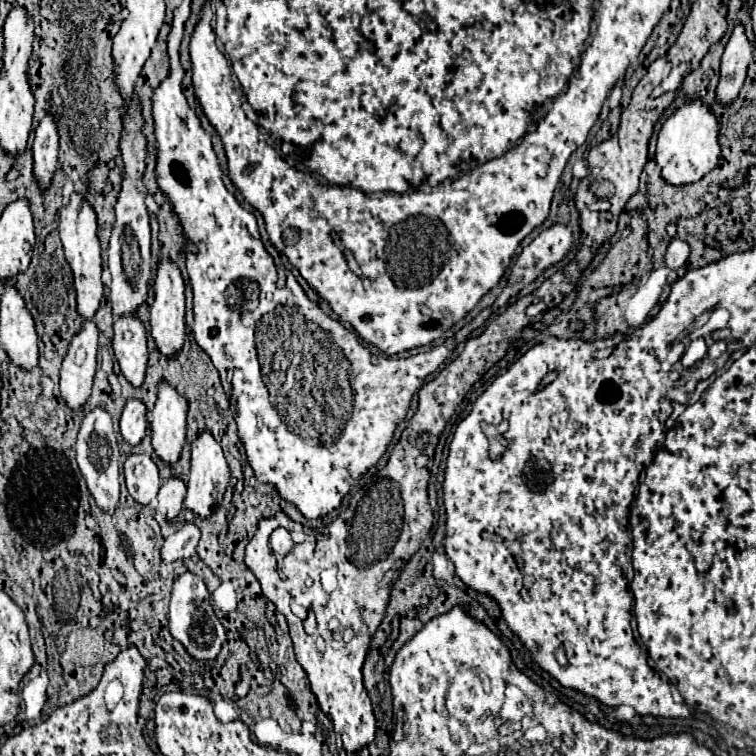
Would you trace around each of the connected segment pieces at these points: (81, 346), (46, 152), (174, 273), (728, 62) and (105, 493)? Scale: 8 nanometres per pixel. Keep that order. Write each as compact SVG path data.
M86 320L70 340L68 352L60 368L60 394L72 410L86 404L92 390L98 352L98 326Z
M46 112L46 116L40 120L38 128L34 130L34 144L32 144L32 154L34 154L34 176L42 188L50 184L50 178L56 170L58 162L58 128L56 128L56 118L54 114Z
M160 258L156 280L154 280L154 304L150 312L150 326L152 326L152 338L156 340L156 346L164 354L172 354L174 350L182 348L184 336L186 336L186 322L184 322L184 280L180 274L180 268L170 258Z
M736 24L732 30L732 36L726 44L722 66L720 66L720 84L718 84L718 98L724 104L730 104L736 100L744 80L748 64L752 62L752 44L746 36L744 24Z
M96 406L90 410L80 426L78 440L76 440L76 462L80 466L80 472L88 484L88 490L92 492L96 504L102 510L112 512L118 506L118 496L120 496L120 482L118 482L118 444L116 444L116 434L112 428L112 418L104 410L104 406Z

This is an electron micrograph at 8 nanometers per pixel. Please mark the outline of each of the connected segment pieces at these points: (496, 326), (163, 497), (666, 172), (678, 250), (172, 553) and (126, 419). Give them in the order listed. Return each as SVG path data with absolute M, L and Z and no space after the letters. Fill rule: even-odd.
M512 304L504 314L490 320L486 330L480 336L470 338L464 346L464 352L446 366L451 365L449 367L452 370L444 368L434 380L422 386L418 410L408 420L408 426L394 446L388 464L382 468L382 478L376 480L376 484L372 484L362 498L358 498L358 494L352 496L348 508L340 512L338 518L330 524L330 534L320 534L310 542L298 542L288 556L278 560L268 546L270 534L278 526L308 532L302 524L294 522L280 510L272 518L262 518L258 522L254 536L246 546L246 566L258 578L264 596L274 602L274 606L286 616L296 660L308 674L310 688L318 700L318 706L332 718L334 730L342 736L344 748L350 752L370 744L376 732L372 704L362 684L362 662L368 654L370 638L384 618L390 590L398 580L400 566L412 558L434 524L426 492L430 469L416 468L416 458L420 454L432 456L438 444L438 436L442 434L446 422L466 392L506 354L510 342L518 338L520 330L532 322L532 318L528 318L522 308L518 312L518 308L520 304ZM328 568L336 570L336 580L340 582L330 594L326 594L320 584L320 572ZM306 578L312 578L314 584L306 586ZM291 602L302 604L316 614L316 630L312 634L304 630L303 620L292 614ZM332 618L340 620L340 640L334 640L332 630L328 628L328 622ZM318 636L324 636L326 640L324 652L318 648Z
M170 476L168 480L164 480L158 492L158 510L166 520L176 520L184 496L186 496L186 484L182 482L180 476Z
M686 98L686 102L664 122L658 134L656 164L662 168L662 178L668 184L692 184L714 170L720 160L720 120L714 116L710 104L702 98Z
M674 238L668 246L668 252L666 252L666 266L672 268L672 270L680 268L682 264L686 264L686 260L690 256L690 250L692 248L690 248L688 242L684 242L680 238Z
M184 522L176 534L168 536L162 550L162 560L174 562L178 558L188 558L196 552L200 540L200 528L194 522Z
M128 398L122 418L120 418L120 434L130 444L140 444L148 428L146 420L146 406L138 398Z

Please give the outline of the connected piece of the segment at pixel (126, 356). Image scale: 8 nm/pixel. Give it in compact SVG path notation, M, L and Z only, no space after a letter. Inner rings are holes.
M122 314L114 320L114 354L120 370L132 386L140 386L146 374L148 350L146 350L146 328L138 314Z

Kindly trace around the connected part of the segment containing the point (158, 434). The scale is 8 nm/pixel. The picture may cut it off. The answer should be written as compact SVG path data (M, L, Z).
M160 382L156 406L152 410L152 446L154 452L166 462L174 464L180 456L186 438L188 400L168 382Z

